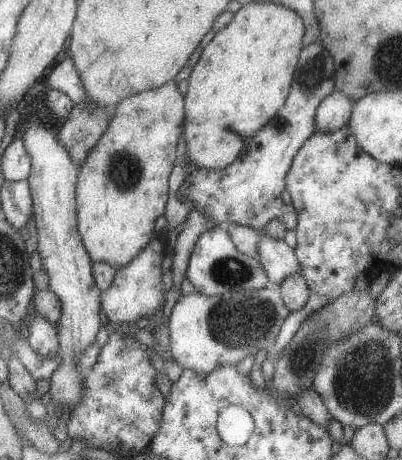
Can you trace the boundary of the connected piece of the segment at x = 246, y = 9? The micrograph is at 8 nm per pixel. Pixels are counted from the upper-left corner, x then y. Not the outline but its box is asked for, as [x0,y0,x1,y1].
[183,2,305,169]

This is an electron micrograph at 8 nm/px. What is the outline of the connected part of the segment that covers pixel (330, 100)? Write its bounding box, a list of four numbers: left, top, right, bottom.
[315,91,354,132]

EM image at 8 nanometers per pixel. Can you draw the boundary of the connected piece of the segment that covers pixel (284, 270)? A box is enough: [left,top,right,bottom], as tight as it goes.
[258,230,301,286]

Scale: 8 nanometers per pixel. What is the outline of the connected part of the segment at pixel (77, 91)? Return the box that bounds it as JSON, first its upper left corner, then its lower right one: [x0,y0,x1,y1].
[45,58,87,105]

